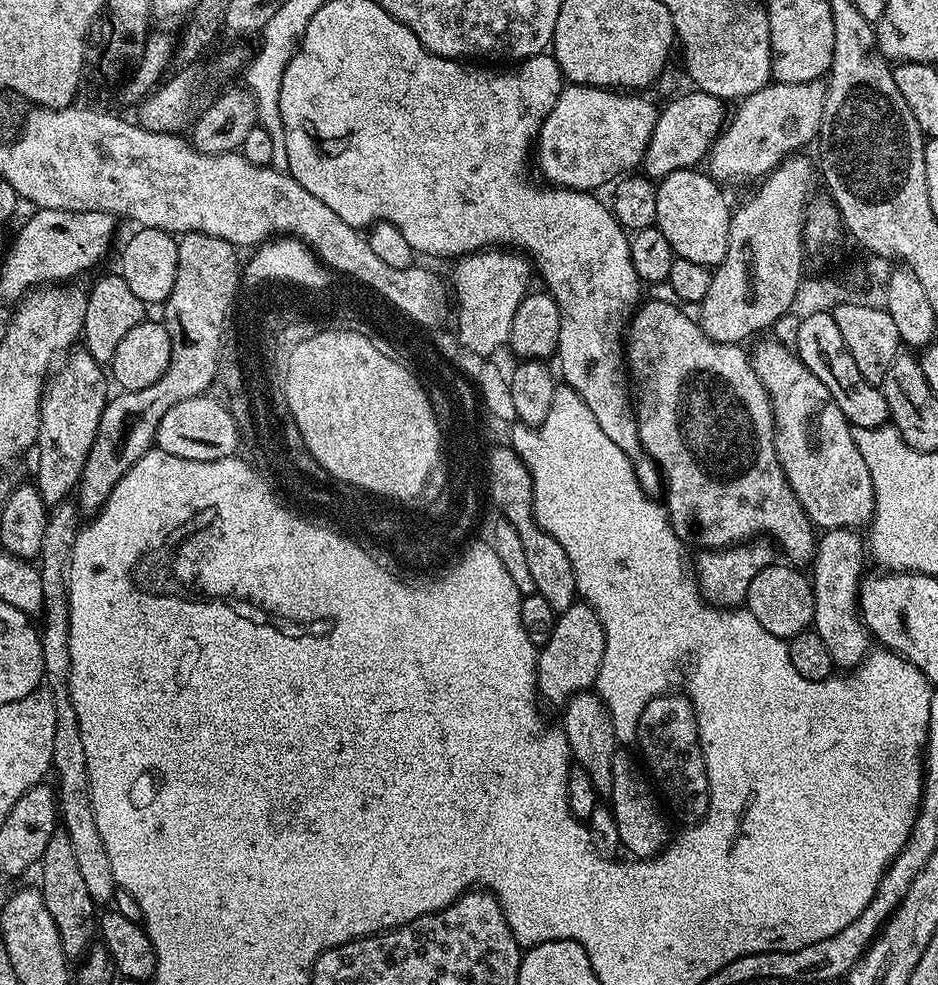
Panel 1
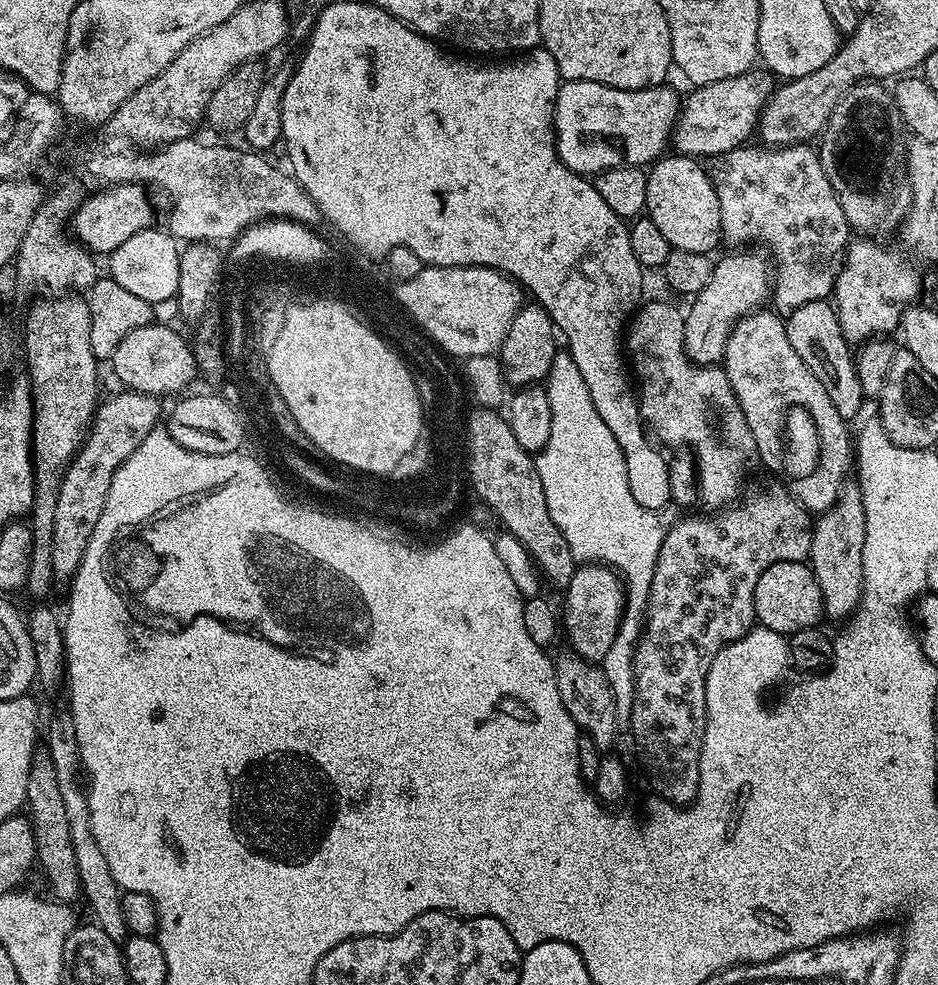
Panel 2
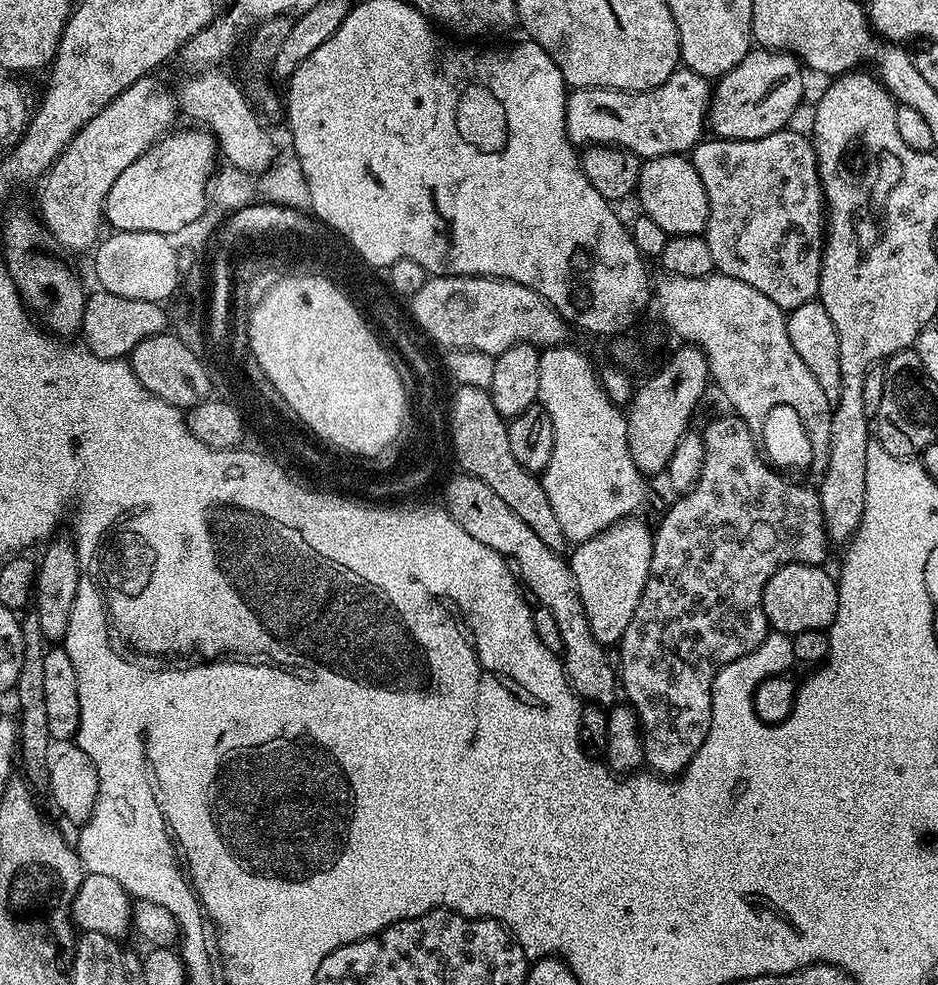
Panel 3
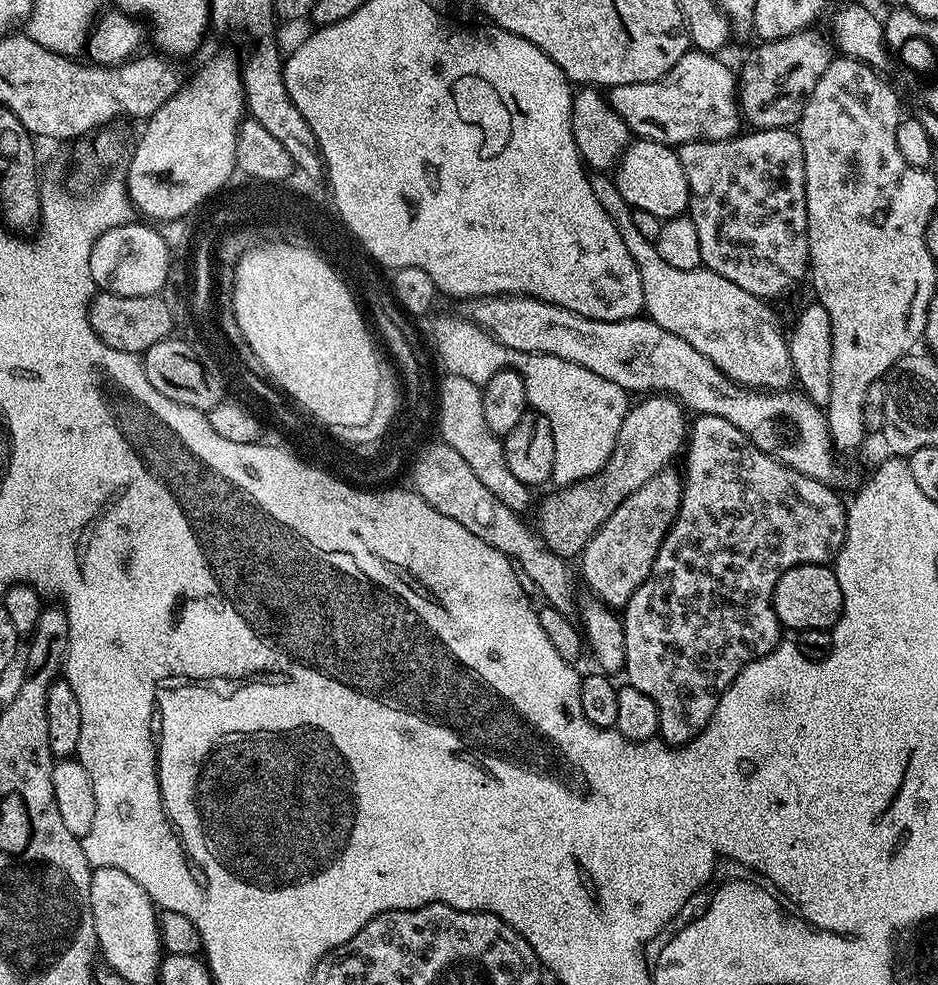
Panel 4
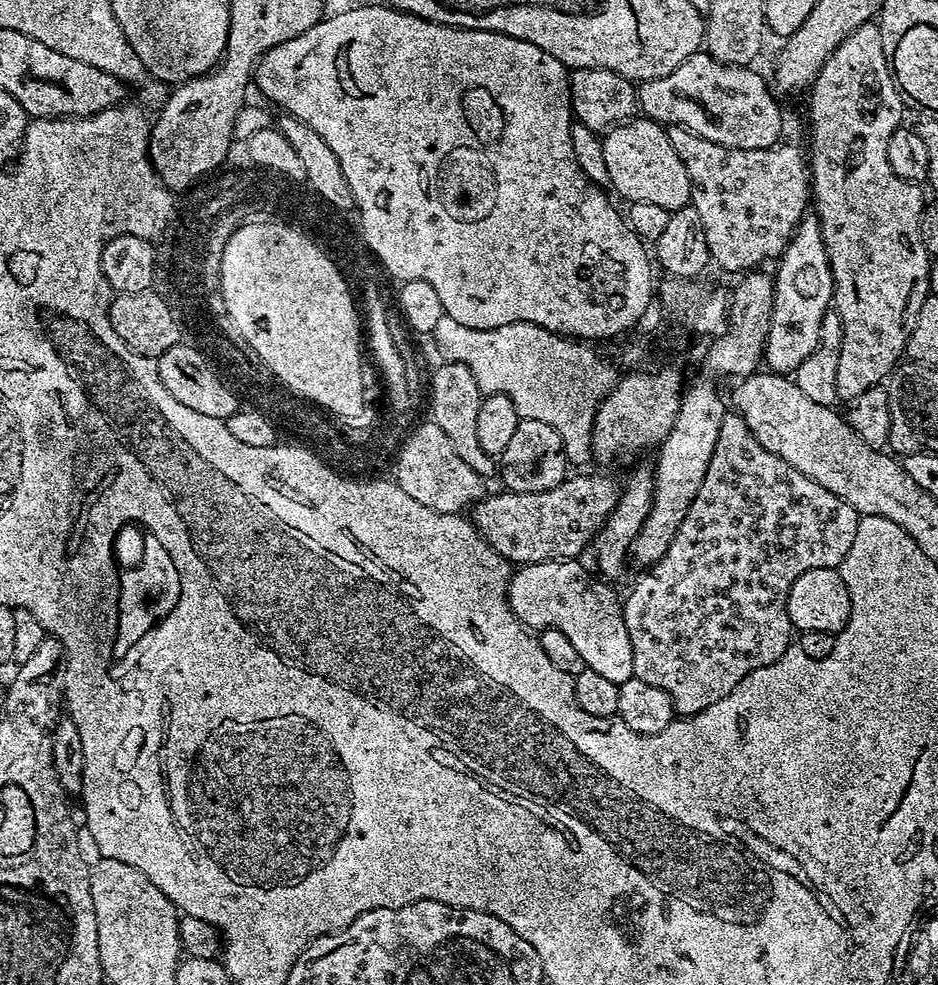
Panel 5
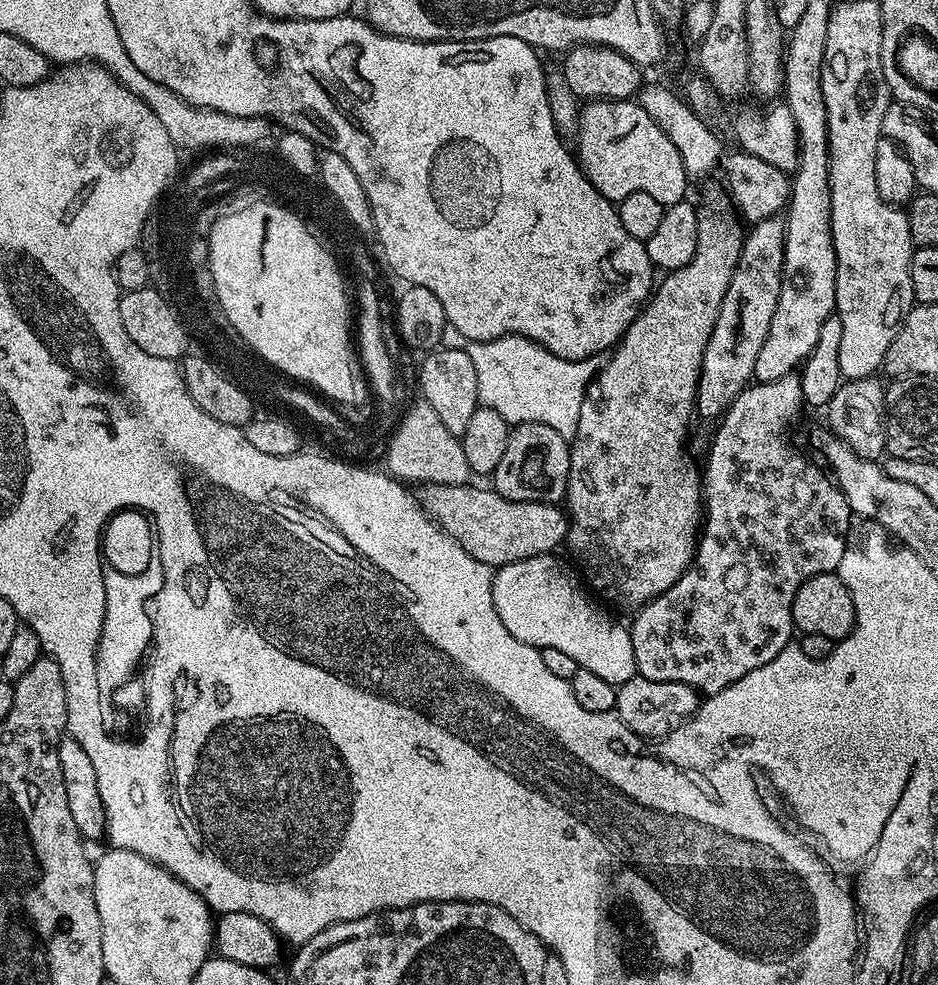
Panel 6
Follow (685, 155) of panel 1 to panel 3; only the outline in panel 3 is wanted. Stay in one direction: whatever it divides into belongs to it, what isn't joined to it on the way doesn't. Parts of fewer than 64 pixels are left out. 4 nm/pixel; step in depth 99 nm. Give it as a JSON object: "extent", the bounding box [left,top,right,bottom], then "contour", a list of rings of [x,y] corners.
{"extent":[708,47,805,140],"contour":[[[753,47],[726,75],[719,77],[712,88],[712,102],[708,105],[708,123],[713,137],[722,140],[753,140],[766,138],[770,134],[789,127],[788,119],[796,112],[800,104],[800,95],[804,92],[805,69],[795,56],[789,52],[774,52],[771,48]]]}

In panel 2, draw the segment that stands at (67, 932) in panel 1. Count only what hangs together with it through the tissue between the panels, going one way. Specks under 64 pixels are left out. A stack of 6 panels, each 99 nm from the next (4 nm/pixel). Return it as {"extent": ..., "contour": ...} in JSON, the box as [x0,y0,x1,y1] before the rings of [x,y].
{"extent":[26,750,82,902],"contour":[[[38,750],[32,756],[30,778],[26,782],[26,812],[34,830],[36,859],[48,879],[48,888],[53,892],[51,895],[57,901],[72,902],[82,892],[78,858],[74,858],[74,846],[70,842],[70,822],[66,818],[66,806],[62,803],[62,790],[58,790],[58,774],[47,750]]]}

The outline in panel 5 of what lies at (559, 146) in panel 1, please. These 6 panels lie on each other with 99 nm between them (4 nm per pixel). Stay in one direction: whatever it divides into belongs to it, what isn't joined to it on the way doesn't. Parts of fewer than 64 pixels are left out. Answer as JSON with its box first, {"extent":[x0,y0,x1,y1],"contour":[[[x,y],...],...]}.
{"extent":[639,50,784,150],"contour":[[[704,50],[695,52],[678,70],[639,85],[639,111],[655,124],[685,128],[718,146],[742,150],[774,148],[781,143],[780,135],[784,132],[781,101],[774,95],[769,81],[767,84],[754,69],[723,64]]]}

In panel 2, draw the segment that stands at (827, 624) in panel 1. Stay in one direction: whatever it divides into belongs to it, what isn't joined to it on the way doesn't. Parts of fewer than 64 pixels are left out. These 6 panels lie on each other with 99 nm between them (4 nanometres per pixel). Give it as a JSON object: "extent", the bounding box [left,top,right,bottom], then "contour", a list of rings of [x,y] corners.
{"extent":[807,482,866,621],"contour":[[[848,482],[841,488],[835,504],[815,517],[807,563],[822,590],[825,617],[847,621],[860,605],[864,593],[862,546],[866,546],[864,491],[859,483]]]}

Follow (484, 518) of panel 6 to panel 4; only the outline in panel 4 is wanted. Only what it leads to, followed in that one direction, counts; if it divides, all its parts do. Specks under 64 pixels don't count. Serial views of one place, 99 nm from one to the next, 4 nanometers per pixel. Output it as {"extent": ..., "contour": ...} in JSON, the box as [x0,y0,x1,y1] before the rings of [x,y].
{"extent":[535,394,690,558],"contour":[[[648,394],[641,404],[633,403],[624,415],[614,450],[604,469],[591,480],[552,490],[548,497],[535,509],[535,531],[546,542],[554,554],[565,558],[576,558],[594,538],[594,534],[614,514],[617,506],[634,490],[646,486],[654,474],[665,471],[676,455],[681,455],[690,432],[690,420],[679,400],[667,394]]]}

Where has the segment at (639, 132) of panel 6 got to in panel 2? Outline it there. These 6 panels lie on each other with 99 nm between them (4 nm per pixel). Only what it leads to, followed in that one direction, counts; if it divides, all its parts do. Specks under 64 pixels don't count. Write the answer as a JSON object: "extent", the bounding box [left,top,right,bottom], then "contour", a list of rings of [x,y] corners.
{"extent":[646,154,722,254],"contour":[[[665,154],[660,157],[659,160],[655,161],[647,169],[648,181],[646,182],[646,216],[647,219],[654,222],[654,226],[658,226],[658,231],[665,236],[666,242],[670,242],[670,246],[677,252],[706,252],[709,254],[715,253],[716,247],[721,247],[722,237],[720,234],[720,211],[718,210],[718,194],[714,190],[712,185],[712,178],[707,167],[704,168],[699,159],[693,158],[691,156],[681,156],[679,154]]]}

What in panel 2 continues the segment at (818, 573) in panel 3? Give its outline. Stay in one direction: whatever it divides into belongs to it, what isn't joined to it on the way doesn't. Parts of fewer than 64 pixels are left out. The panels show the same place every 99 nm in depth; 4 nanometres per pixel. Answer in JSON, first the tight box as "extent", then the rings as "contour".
{"extent":[754,560,825,634],"contour":[[[803,560],[774,562],[766,569],[758,578],[758,586],[754,586],[754,610],[759,627],[781,634],[817,627],[825,619],[822,590],[818,590],[811,567]]]}

